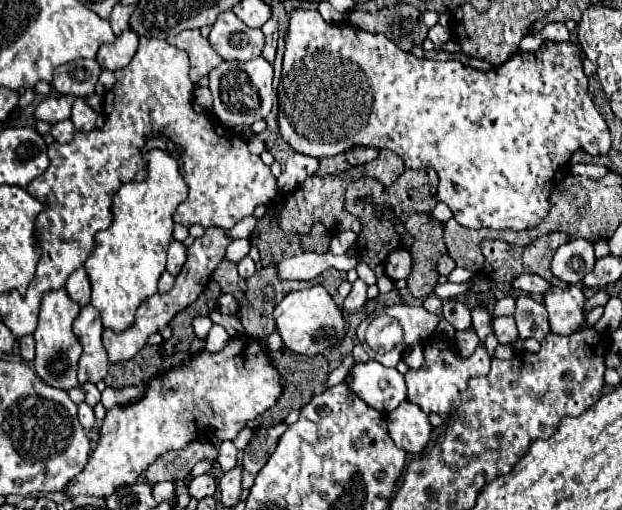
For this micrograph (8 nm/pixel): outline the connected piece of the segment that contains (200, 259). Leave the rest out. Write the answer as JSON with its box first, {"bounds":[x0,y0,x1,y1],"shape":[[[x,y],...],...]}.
{"bounds":[103,228,231,364],"shape":[[[207,228],[205,234],[201,238],[195,238],[195,242],[189,246],[187,250],[187,262],[183,264],[177,280],[175,280],[175,286],[169,294],[155,294],[151,298],[147,298],[139,308],[137,308],[137,314],[135,314],[135,322],[125,330],[125,332],[113,332],[109,328],[103,330],[103,346],[107,350],[107,356],[109,356],[109,362],[111,364],[117,364],[117,362],[123,362],[123,360],[131,360],[147,342],[147,338],[161,330],[163,326],[167,326],[171,322],[171,318],[175,314],[179,314],[183,308],[187,308],[191,302],[197,300],[197,296],[205,290],[213,270],[217,268],[217,264],[223,260],[225,256],[225,248],[231,240],[227,238],[225,230],[221,228]]]}

